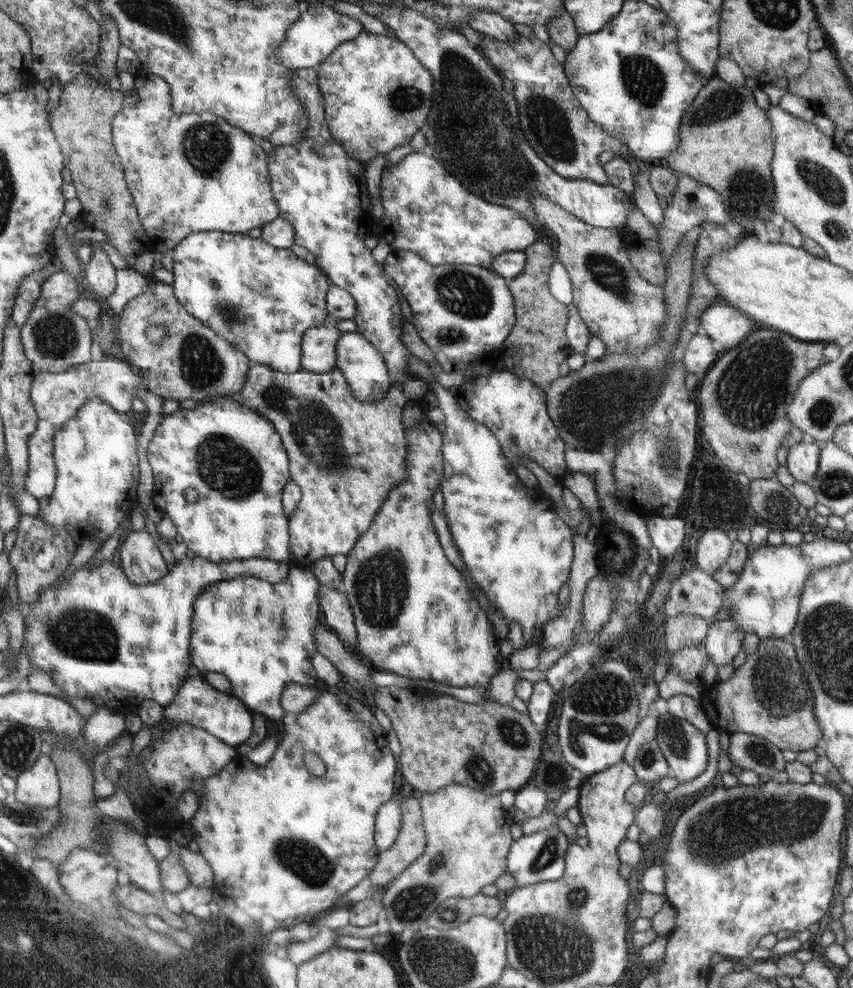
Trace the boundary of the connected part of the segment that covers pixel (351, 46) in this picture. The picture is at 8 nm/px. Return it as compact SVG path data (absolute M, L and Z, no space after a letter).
M362 31L352 40L339 44L335 52L319 66L318 85L323 93L331 135L352 158L364 162L370 162L378 154L388 154L392 148L410 142L410 138L427 124L426 116L432 102L432 92L435 92L430 82L430 71L416 58L407 43L372 31Z

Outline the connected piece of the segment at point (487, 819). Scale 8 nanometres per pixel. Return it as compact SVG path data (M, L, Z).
M449 784L444 786L444 788L437 790L433 793L422 793L420 796L419 802L423 809L423 826L425 827L427 833L427 848L426 852L418 860L414 861L404 872L396 877L395 880L387 887L383 889L383 908L386 909L387 920L389 922L388 930L391 931L393 936L400 935L401 932L404 932L406 928L412 930L417 930L421 926L426 925L428 917L435 912L438 905L442 905L447 898L460 897L460 898L470 898L475 897L477 894L480 894L480 888L486 886L486 884L495 884L494 880L498 876L502 876L506 872L506 856L510 852L510 844L512 842L512 836L510 835L510 826L512 825L512 818L508 818L508 813L504 812L500 808L500 795L499 794L484 794L483 791L474 790L469 786L462 786L460 784Z

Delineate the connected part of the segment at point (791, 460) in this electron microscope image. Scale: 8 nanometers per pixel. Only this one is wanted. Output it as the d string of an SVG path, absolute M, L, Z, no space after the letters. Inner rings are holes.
M807 438L788 448L785 466L795 480L810 483L819 470L819 452L815 441Z

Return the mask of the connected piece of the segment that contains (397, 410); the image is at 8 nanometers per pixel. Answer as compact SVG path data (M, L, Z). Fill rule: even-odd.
M251 363L247 382L237 398L275 425L290 456L291 481L302 491L299 506L289 516L292 565L310 568L321 558L348 555L358 539L368 532L389 492L407 476L408 447L406 428L402 424L403 408L409 402L423 398L430 390L428 382L410 373L403 374L397 382L392 380L387 396L382 400L360 402L352 394L342 370L335 368L324 374L307 370L286 373Z

